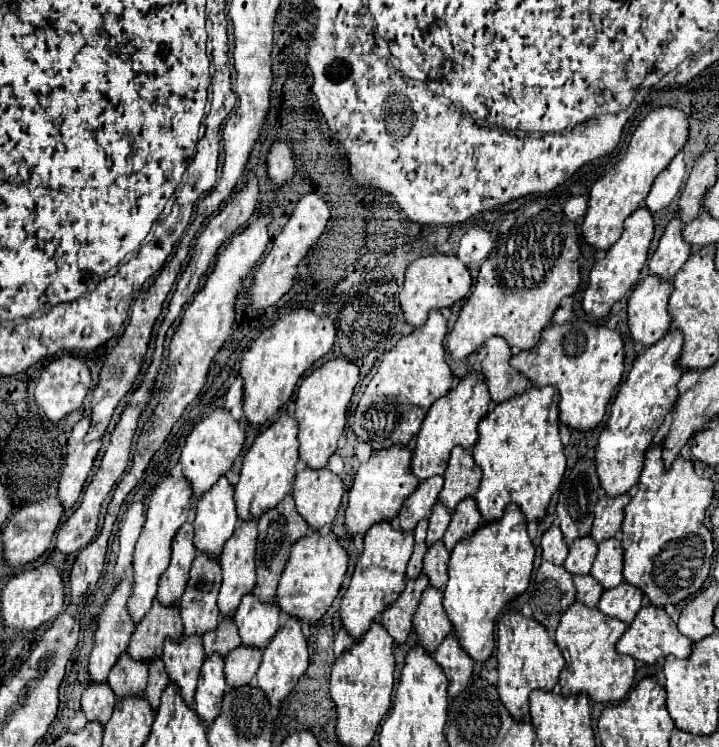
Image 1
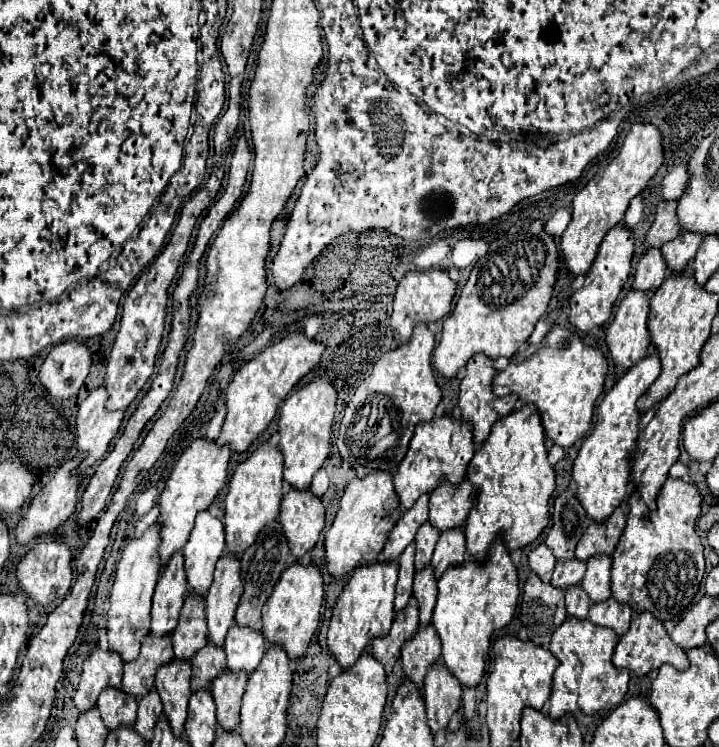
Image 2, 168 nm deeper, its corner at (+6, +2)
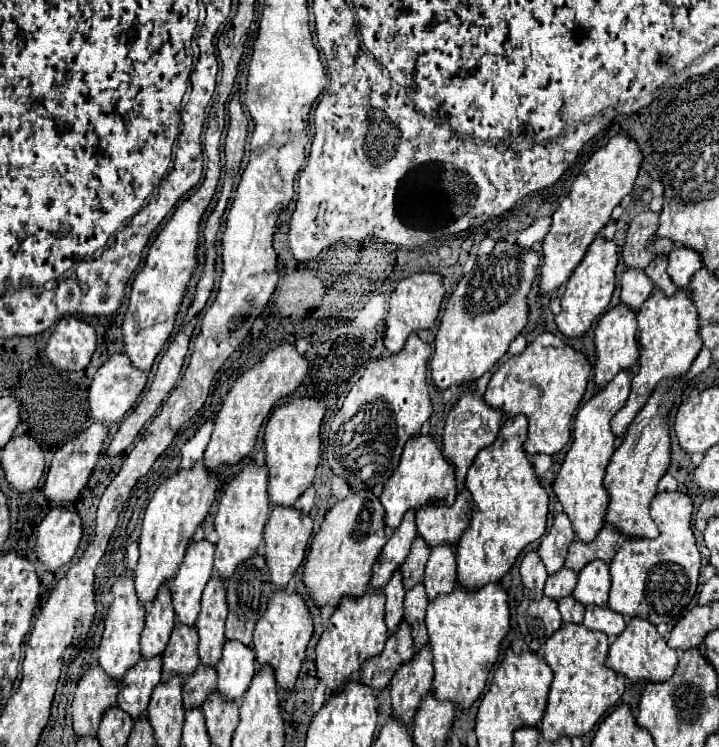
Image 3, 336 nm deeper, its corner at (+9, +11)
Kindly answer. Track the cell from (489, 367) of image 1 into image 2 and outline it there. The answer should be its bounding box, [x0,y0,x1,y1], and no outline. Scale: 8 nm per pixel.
[458,355,518,447]

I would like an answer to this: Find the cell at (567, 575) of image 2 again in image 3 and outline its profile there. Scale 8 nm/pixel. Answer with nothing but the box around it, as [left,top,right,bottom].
[545,566,577,600]

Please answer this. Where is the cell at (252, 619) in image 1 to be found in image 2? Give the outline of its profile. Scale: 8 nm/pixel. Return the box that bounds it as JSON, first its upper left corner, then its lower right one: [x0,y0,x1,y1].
[224,623,266,675]

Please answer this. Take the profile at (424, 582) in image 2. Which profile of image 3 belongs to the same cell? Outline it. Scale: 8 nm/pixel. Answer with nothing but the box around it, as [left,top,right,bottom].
[405,582,427,652]

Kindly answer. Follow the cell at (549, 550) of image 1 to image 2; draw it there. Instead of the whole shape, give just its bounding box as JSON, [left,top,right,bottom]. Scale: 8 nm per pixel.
[528,545,554,583]

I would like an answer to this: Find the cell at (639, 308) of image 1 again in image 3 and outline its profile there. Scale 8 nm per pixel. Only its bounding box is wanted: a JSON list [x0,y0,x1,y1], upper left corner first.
[595,304,639,388]

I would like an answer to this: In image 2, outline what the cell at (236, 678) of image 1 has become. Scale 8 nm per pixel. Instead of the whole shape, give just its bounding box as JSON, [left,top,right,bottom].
[212,671,246,731]

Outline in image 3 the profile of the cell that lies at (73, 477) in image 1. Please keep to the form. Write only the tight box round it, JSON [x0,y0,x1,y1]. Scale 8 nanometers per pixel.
[89,352,147,428]

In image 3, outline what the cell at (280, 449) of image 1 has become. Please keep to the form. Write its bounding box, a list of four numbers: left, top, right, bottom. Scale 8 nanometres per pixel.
[215,464,271,578]

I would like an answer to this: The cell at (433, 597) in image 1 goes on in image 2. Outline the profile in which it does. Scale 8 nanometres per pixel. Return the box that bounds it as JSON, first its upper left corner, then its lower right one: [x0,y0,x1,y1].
[402,627,440,689]

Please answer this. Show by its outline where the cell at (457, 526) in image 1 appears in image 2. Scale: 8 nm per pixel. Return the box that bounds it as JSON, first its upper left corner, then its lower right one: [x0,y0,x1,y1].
[432,529,466,579]

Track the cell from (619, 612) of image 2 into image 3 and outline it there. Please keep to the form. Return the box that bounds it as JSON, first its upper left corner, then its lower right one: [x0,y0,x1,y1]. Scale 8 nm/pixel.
[583,604,625,638]

